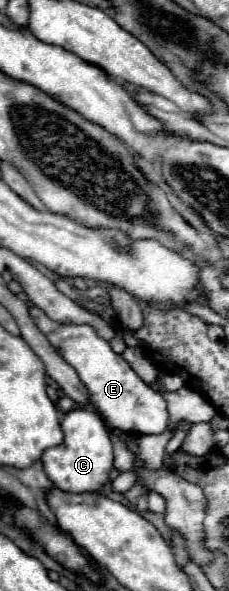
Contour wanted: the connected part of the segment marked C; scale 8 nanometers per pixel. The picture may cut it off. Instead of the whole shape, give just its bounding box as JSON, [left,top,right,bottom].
[41,408,113,494]

